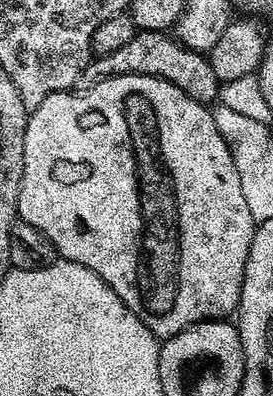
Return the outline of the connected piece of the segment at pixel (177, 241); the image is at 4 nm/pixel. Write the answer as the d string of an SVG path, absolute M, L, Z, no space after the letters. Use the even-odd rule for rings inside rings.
M115 74L106 76L103 82L95 84L91 90L86 90L83 94L74 94L75 92L63 92L60 94L50 94L35 110L29 111L28 117L24 123L22 138L20 134L20 146L22 142L22 178L18 182L18 212L17 217L23 222L32 224L32 228L36 228L40 232L44 232L44 236L48 236L48 240L58 250L59 255L67 262L75 262L84 268L88 268L92 272L96 272L96 276L100 276L112 288L112 292L116 292L116 296L120 296L120 300L125 304L135 316L140 319L150 331L159 339L165 340L178 334L181 330L187 330L189 326L195 326L198 322L208 322L211 320L226 320L237 311L238 301L242 295L242 285L244 284L244 268L248 260L248 248L252 248L252 236L254 235L255 220L252 212L248 212L248 203L244 200L244 191L240 188L240 172L236 168L236 164L230 155L230 144L224 136L220 136L220 132L216 128L216 120L213 113L203 103L192 100L192 96L188 96L184 92L180 92L180 88L176 88L176 84L168 84L168 80L160 80L156 76L144 76L143 74ZM76 198L78 198L78 216L72 214L70 206L76 206Z

